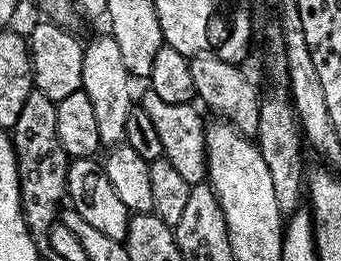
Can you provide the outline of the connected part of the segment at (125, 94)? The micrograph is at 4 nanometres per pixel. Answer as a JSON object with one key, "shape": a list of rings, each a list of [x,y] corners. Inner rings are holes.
{"shape":[[[103,32],[100,38],[89,41],[83,47],[83,63],[81,64],[83,91],[93,104],[93,113],[97,116],[97,136],[104,147],[118,146],[125,139],[125,119],[129,116],[129,108],[133,105],[131,85],[133,79],[127,73],[125,60],[121,60],[121,48],[117,48],[117,40],[110,33]]]}

